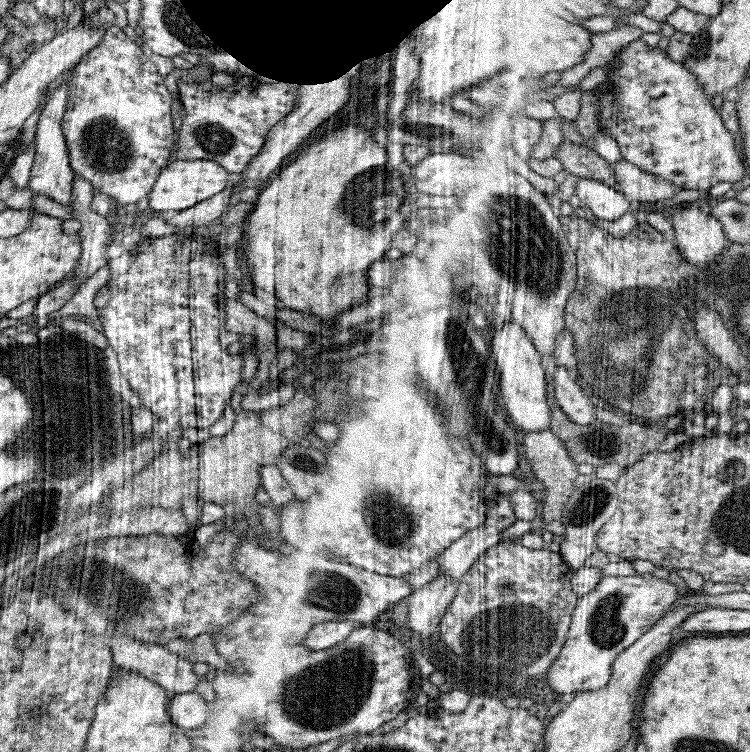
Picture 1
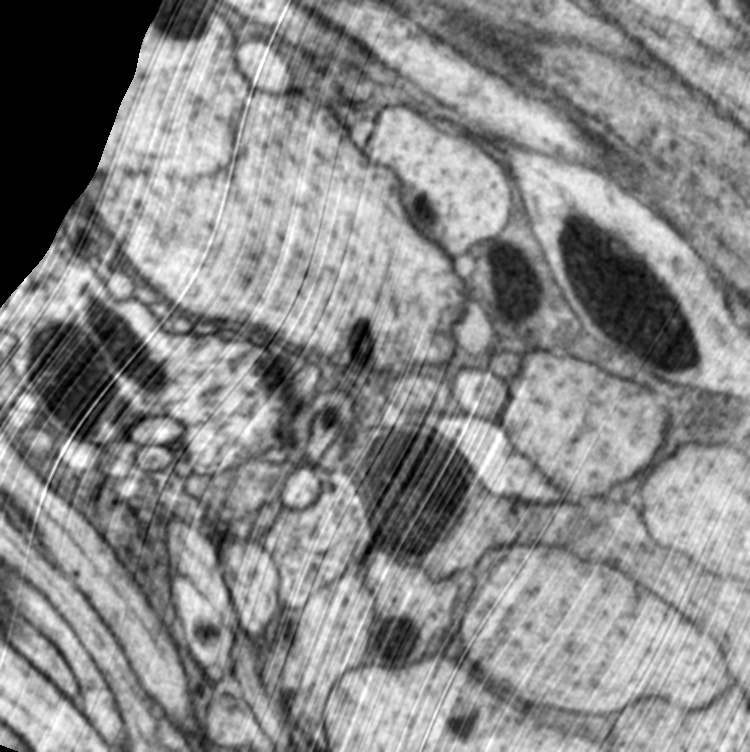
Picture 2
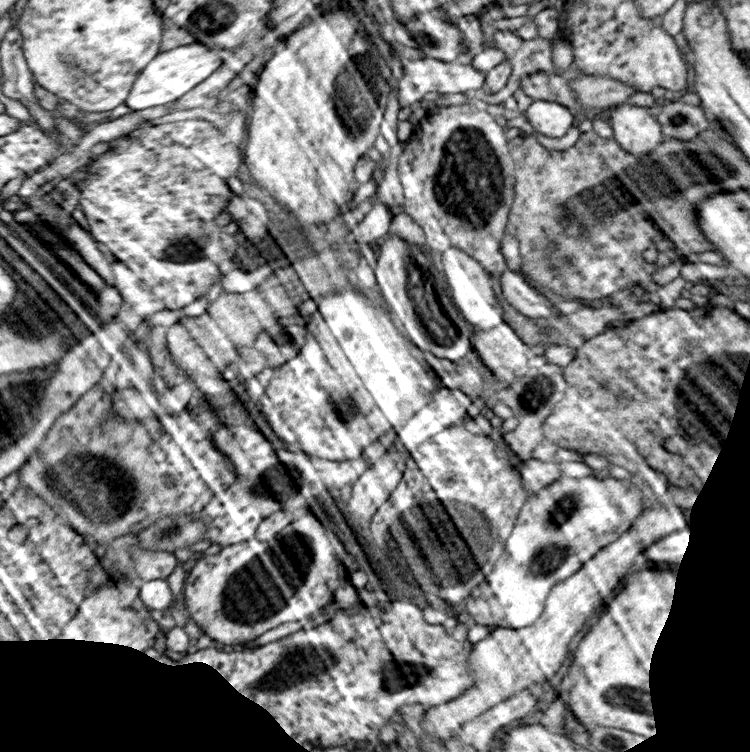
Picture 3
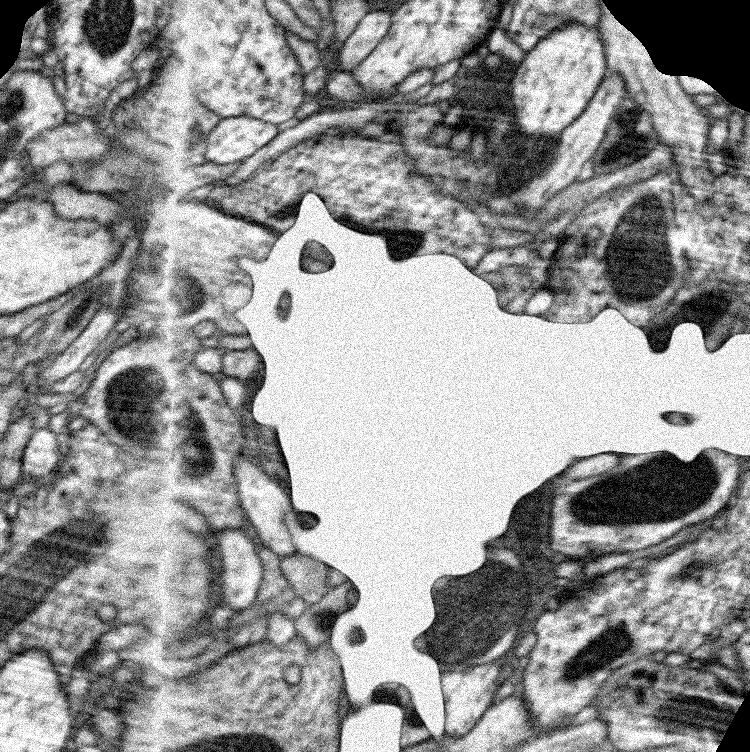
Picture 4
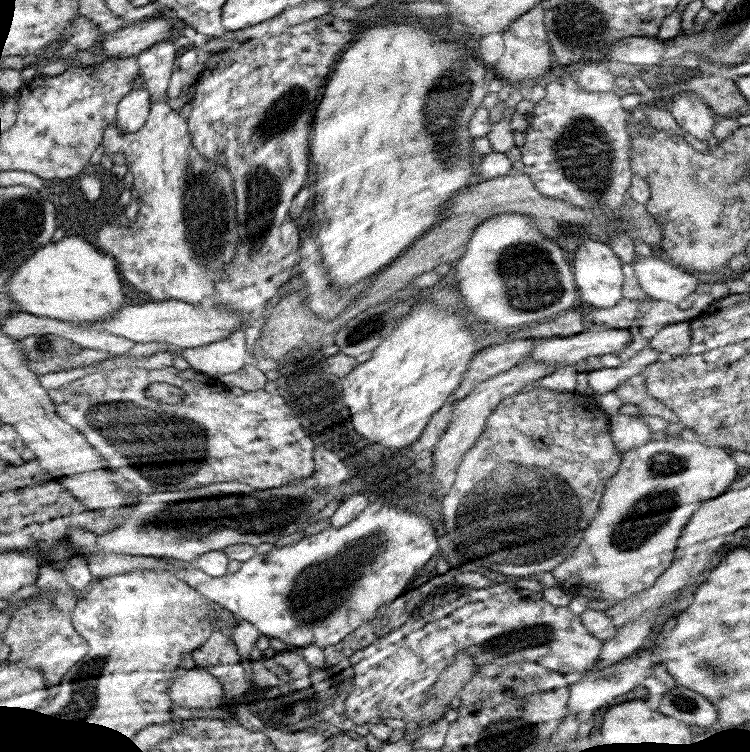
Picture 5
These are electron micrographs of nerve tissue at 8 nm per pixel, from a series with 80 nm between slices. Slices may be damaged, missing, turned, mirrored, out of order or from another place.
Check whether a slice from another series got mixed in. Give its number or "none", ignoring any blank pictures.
2

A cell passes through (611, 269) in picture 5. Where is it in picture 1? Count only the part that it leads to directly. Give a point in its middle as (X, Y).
(523, 382)

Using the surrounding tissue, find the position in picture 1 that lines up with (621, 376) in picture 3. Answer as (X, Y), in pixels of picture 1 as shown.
(666, 492)

